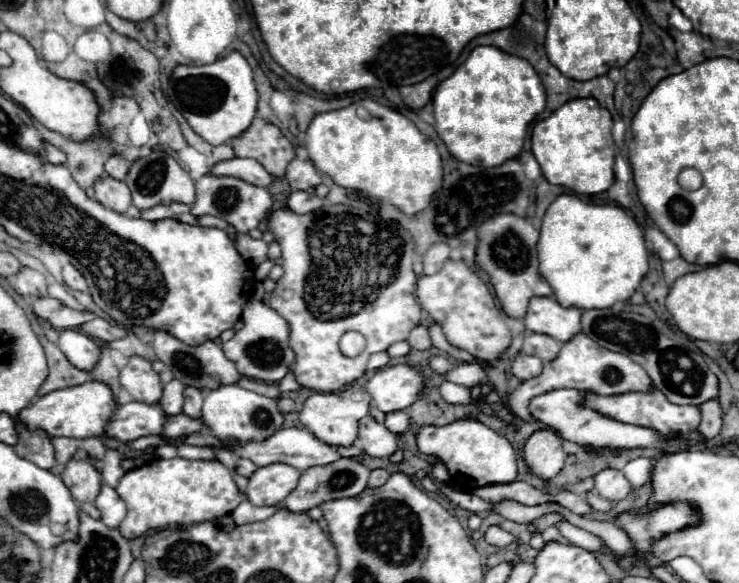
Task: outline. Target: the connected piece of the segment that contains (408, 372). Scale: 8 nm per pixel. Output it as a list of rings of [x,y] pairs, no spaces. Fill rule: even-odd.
[[[388,366],[378,370],[366,384],[372,404],[382,412],[406,410],[424,386],[422,376],[410,366]]]

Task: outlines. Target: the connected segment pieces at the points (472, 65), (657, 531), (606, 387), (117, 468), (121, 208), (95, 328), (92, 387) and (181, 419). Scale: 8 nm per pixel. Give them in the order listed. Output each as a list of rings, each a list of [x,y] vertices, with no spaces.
[[[478,46],[468,60],[434,92],[436,132],[450,150],[450,154],[466,164],[480,164],[494,168],[522,150],[528,124],[544,110],[546,92],[534,68],[494,46]]]
[[[668,504],[664,508],[658,508],[656,512],[624,514],[616,520],[616,524],[628,532],[630,540],[636,546],[636,552],[650,552],[650,544],[654,538],[696,522],[696,512],[692,512],[686,504]]]
[[[582,332],[576,334],[568,344],[562,346],[556,360],[544,362],[544,370],[540,376],[522,382],[516,390],[508,394],[508,408],[524,422],[534,422],[534,416],[530,412],[530,400],[534,396],[546,394],[550,390],[558,388],[576,388],[582,392],[594,392],[600,396],[614,396],[614,394],[626,394],[626,392],[652,392],[652,380],[646,374],[642,366],[632,362],[628,356],[620,352],[610,352],[606,348],[600,348],[592,338],[584,336]]]
[[[108,450],[106,452],[106,456],[104,456],[104,468],[102,468],[102,480],[104,480],[104,484],[108,484],[108,486],[112,486],[112,488],[116,488],[118,486],[118,482],[120,482],[120,478],[124,476],[124,470],[122,470],[122,466],[120,466],[120,454],[116,452],[116,450]]]
[[[108,174],[100,176],[100,180],[96,180],[94,190],[96,190],[96,200],[102,206],[106,206],[110,210],[116,210],[120,214],[124,214],[128,210],[128,206],[132,204],[128,186],[120,180],[112,180]]]
[[[104,318],[88,320],[88,322],[84,322],[84,324],[80,326],[80,330],[82,330],[84,334],[92,336],[92,338],[102,340],[102,342],[112,342],[112,340],[122,338],[122,336],[126,334],[120,326],[116,326],[116,324],[108,322],[108,320],[104,320]]]
[[[92,380],[86,384],[78,384],[64,390],[54,390],[38,400],[34,400],[28,408],[18,414],[18,420],[24,422],[30,430],[44,430],[50,436],[68,436],[68,438],[102,438],[106,448],[118,448],[120,444],[112,438],[104,436],[104,426],[110,420],[116,408],[114,394],[108,384]]]
[[[176,414],[176,416],[168,416],[164,422],[164,430],[162,434],[168,438],[176,438],[182,434],[194,434],[202,428],[202,420],[192,420],[184,414]]]

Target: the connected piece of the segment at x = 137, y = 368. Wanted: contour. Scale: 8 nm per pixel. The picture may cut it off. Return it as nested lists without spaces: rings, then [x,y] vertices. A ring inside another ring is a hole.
[[[132,356],[120,370],[120,384],[138,402],[158,404],[162,398],[162,382],[158,374],[152,370],[152,364],[140,356]]]

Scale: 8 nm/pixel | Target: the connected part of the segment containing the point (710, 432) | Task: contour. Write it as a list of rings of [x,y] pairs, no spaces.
[[[708,400],[704,404],[698,406],[700,408],[700,414],[702,414],[702,420],[700,420],[700,434],[706,438],[706,440],[712,440],[720,434],[720,426],[722,426],[722,410],[720,410],[720,404],[718,400]]]

